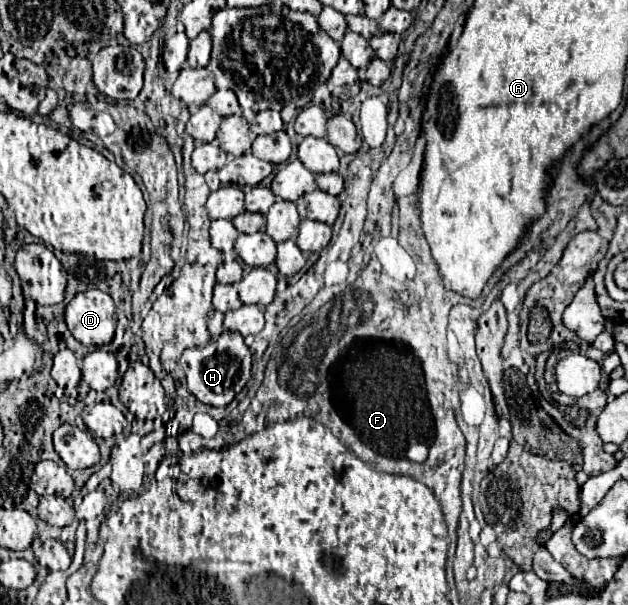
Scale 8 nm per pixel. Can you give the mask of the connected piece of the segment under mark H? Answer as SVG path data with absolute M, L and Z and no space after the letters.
M223 331L221 337L213 345L215 345L215 353L211 357L209 357L209 347L185 349L183 361L187 363L187 371L184 371L179 361L179 366L169 372L172 377L187 375L187 387L201 403L207 403L213 407L225 407L235 399L235 395L245 387L245 383L251 377L251 353L247 345L243 343L241 333L237 331Z

